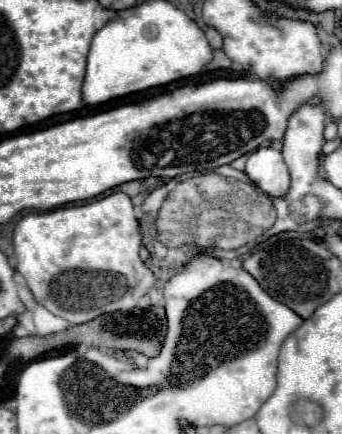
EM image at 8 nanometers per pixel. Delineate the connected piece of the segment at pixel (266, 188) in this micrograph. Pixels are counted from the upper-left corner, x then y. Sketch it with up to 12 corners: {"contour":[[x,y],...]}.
{"contour":[[257,148],[245,174],[265,194],[281,198],[289,174],[279,150]]}

